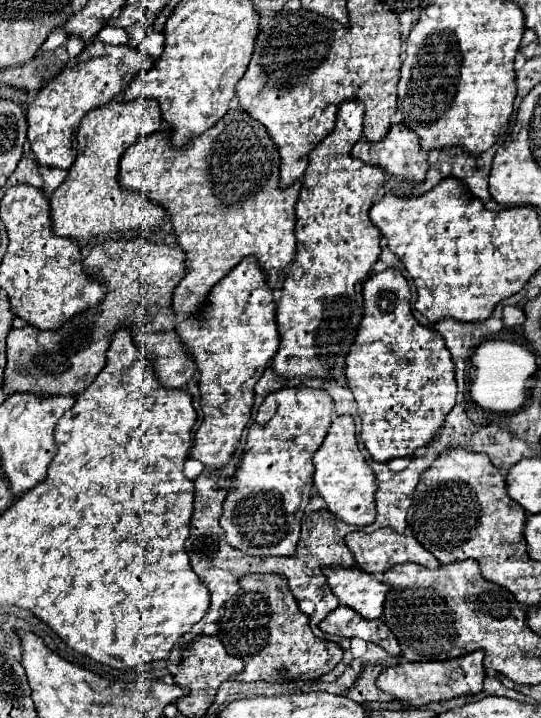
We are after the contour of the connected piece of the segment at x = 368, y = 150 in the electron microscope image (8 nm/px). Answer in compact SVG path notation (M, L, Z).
M403 123L391 125L379 143L359 141L351 153L355 159L381 165L391 175L407 177L411 187L419 185L429 169L429 155L423 153L417 133L411 133Z

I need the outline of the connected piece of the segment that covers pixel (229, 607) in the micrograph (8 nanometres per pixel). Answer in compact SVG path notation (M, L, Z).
M247 573L241 577L241 593L231 597L217 621L219 633L217 637L225 645L225 649L241 657L245 661L245 669L237 675L237 681L271 681L271 683L289 683L299 679L305 673L311 673L313 679L329 673L343 657L343 649L337 643L317 639L309 627L309 617L301 613L293 593L287 587L287 581L283 575L271 575L271 573Z

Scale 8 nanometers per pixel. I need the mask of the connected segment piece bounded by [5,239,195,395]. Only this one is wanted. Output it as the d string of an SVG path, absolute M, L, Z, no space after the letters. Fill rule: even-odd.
M111 239L111 241L101 241L97 243L89 255L83 261L85 271L105 283L105 297L99 305L77 313L71 321L63 323L61 329L57 331L41 331L33 325L25 325L21 329L11 329L7 337L7 367L5 367L5 393L41 393L41 395L79 395L83 393L101 373L107 361L107 349L113 339L115 329L119 327L131 327L135 333L135 341L139 343L141 353L153 363L153 369L159 377L159 381L165 387L183 387L193 375L195 375L195 361L187 353L187 347L179 339L175 327L175 313L171 307L173 301L173 291L179 285L181 277L187 273L185 265L185 253L177 243L153 243L147 239Z

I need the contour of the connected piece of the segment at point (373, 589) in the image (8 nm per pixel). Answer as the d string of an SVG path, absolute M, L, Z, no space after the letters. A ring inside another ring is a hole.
M323 567L323 575L333 591L333 595L347 607L355 609L361 617L377 619L383 613L383 601L389 591L375 575L365 573L359 567Z

